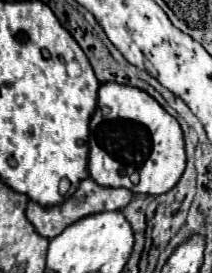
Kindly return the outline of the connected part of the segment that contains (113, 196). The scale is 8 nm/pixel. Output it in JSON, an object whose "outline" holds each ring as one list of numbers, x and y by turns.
{"outline":[[85,179,81,181,81,185,77,187,77,191,65,199,63,205,57,205,57,207,41,207,37,205,35,201,29,201,27,205,27,219,33,223,35,231,45,237,45,239,53,239,57,235,63,233,63,229,67,229,69,225,73,225,75,221,83,219,83,217,89,217,89,215,97,215,97,213,105,213,105,211,123,211,133,199,133,193,119,187,119,189,111,189,111,187,101,187,97,185,93,179]]}

